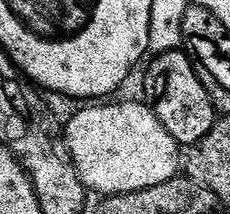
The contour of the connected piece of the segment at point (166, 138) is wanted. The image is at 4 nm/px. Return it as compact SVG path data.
M106 101L101 105L86 105L83 111L78 111L66 123L66 135L70 138L70 151L68 147L68 155L71 160L76 161L78 176L82 179L82 185L87 192L98 194L98 197L109 197L112 195L123 195L124 193L132 193L133 191L143 191L144 189L152 189L156 185L164 185L168 180L175 178L179 174L178 171L178 151L180 144L173 139L168 133L168 129L164 129L164 125L158 119L153 106L142 103L110 103L114 101Z

